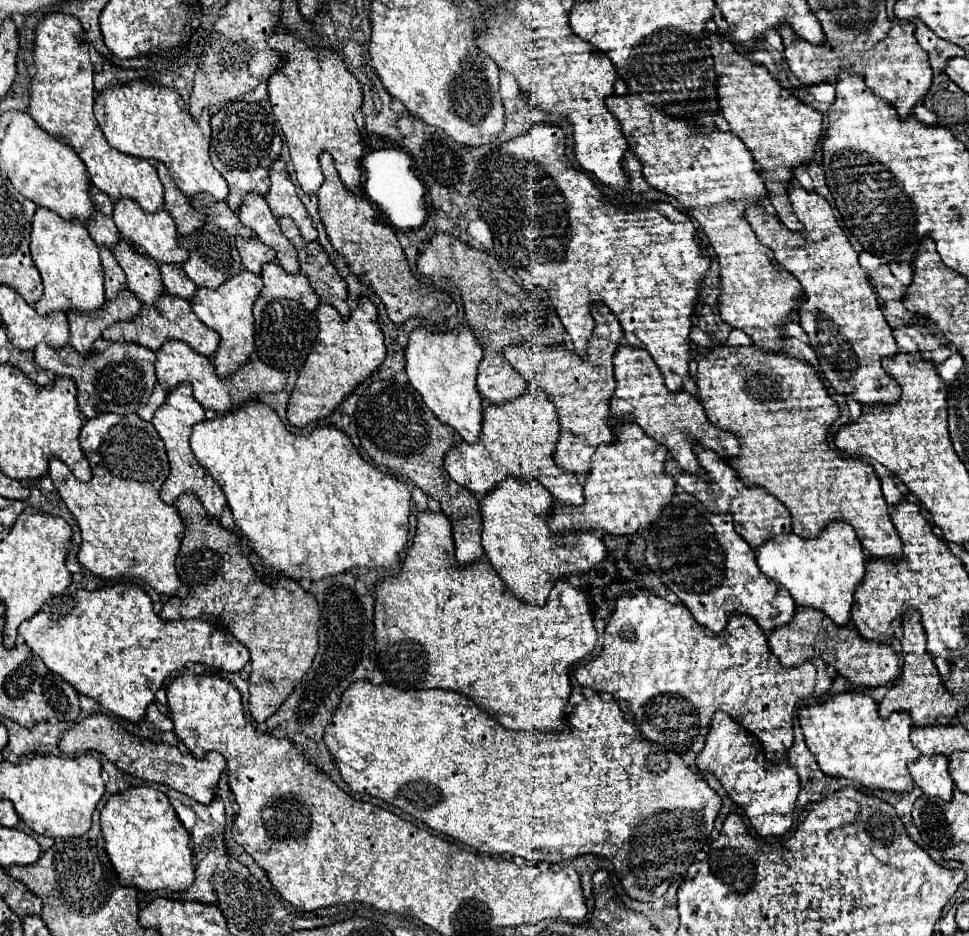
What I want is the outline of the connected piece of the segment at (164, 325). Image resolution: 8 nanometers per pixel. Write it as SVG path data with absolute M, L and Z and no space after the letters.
M165 292L159 302L155 306L143 306L141 308L141 314L129 322L119 322L119 324L113 324L109 328L105 328L103 332L103 338L105 340L111 340L111 342L133 342L133 344L139 344L139 346L145 346L153 352L157 352L167 340L183 340L185 344L189 344L197 354L201 356L207 356L207 358L213 358L217 348L219 348L219 334L213 330L209 330L197 316L195 312L191 310L191 304L183 298L177 298L177 296L171 296L169 292Z

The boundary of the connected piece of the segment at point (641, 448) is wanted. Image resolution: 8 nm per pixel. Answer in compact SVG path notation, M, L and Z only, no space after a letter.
M615 418L609 420L615 430L615 444L599 446L591 458L591 468L585 490L585 506L603 524L601 534L615 534L615 536L631 536L639 534L641 530L649 530L651 522L659 518L671 498L675 496L675 482L665 472L665 446L649 438L641 426L631 422L617 422Z

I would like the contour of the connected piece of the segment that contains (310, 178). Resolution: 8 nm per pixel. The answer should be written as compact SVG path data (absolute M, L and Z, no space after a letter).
M275 32L269 46L281 54L281 68L269 78L269 102L277 116L289 154L297 172L299 186L305 194L317 194L321 186L319 156L329 152L335 168L349 190L361 186L361 132L355 122L355 112L361 108L361 88L355 76L349 74L343 60L329 50L311 50L291 34Z

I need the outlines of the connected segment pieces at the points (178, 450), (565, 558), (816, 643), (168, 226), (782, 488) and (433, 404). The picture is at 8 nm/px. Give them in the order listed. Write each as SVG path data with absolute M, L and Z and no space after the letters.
M187 382L179 384L179 388L171 390L167 394L167 400L165 404L155 412L155 418L153 418L153 426L155 430L159 432L161 440L165 442L165 450L167 450L167 458L169 458L169 466L171 466L171 472L165 480L165 484L161 486L161 500L165 504L175 504L175 500L185 494L185 492L193 492L199 496L203 508L207 510L207 514L215 520L221 518L223 510L227 508L227 502L225 502L225 494L223 490L219 488L219 484L209 476L209 472L195 460L191 448L189 448L189 436L191 436L191 430L195 424L203 422L205 420L205 408L195 400L193 392L191 392L191 386Z
M507 478L481 500L483 528L481 544L497 574L521 602L543 606L557 580L573 574L583 574L605 562L607 550L599 536L579 532L571 538L551 532L549 520L553 514L551 494L539 482Z
M797 608L793 620L787 626L773 630L769 634L769 648L779 658L783 668L795 668L807 660L821 658L827 666L833 666L841 678L865 688L893 686L901 676L899 658L889 644L867 642L859 638L855 628L837 626L827 616L823 616L823 612L811 608Z
M119 200L113 210L113 220L119 228L119 234L123 240L127 240L137 252L153 258L157 264L171 264L171 266L181 266L183 260L189 258L189 252L183 250L177 244L177 230L173 218L167 214L167 210L159 210L155 214L147 214L139 210L139 206L131 200Z
M727 344L715 346L715 348L709 350L707 354L695 356L695 360L697 360L697 386L699 386L699 392L701 392L699 400L701 400L701 404L703 404L703 408L705 408L707 418L711 420L713 426L723 428L723 430L727 430L727 432L731 432L731 434L735 434L735 436L739 438L741 452L739 452L739 456L737 456L735 460L731 460L731 468L739 474L739 478L741 478L747 486L751 486L751 484L763 486L771 496L775 496L775 498L791 512L793 524L795 524L795 526L793 526L793 532L795 532L797 536L803 536L803 538L817 538L817 536L827 528L827 524L831 524L831 522L847 522L847 524L853 526L853 530L855 530L855 534L857 534L859 542L863 544L865 554L867 554L869 558L891 558L893 562L899 562L899 560L901 560L901 540L899 540L899 534L897 534L897 530L895 530L895 526L893 526L893 522L891 522L889 508L887 508L887 502L885 502L883 492L881 492L881 480L877 478L873 466L867 466L865 462L859 462L859 460L849 460L849 458L839 456L839 452L835 452L835 450L829 446L829 442L827 442L827 432L829 432L831 424L839 420L839 406L837 406L835 400L827 394L827 390L825 390L823 382L819 380L817 372L815 372L807 362L797 360L797 358L789 358L789 356L785 356L785 354L763 352L763 350L755 348L755 346L739 346L739 348L733 348L733 346L727 346Z
M467 326L445 334L431 334L421 328L413 330L405 350L405 372L409 384L421 394L425 406L469 444L479 442L483 424L483 400L475 384L481 356L481 346Z

